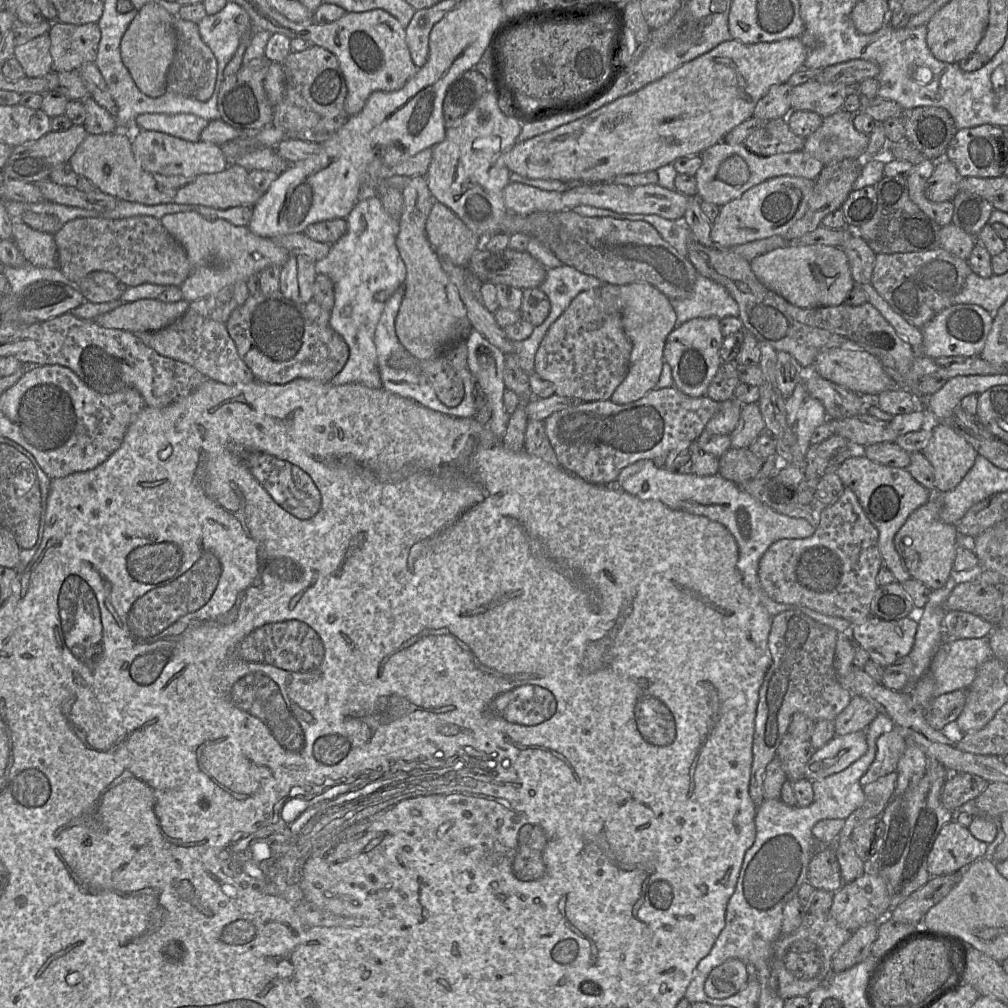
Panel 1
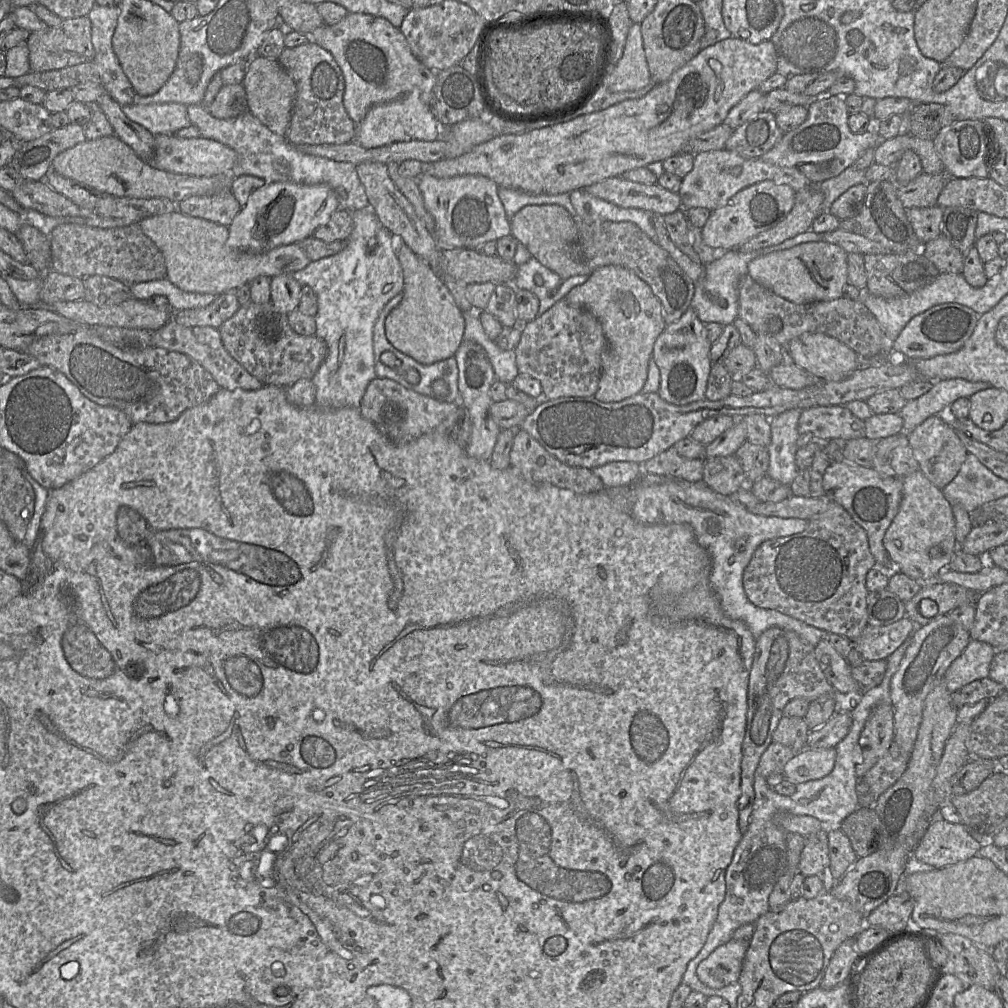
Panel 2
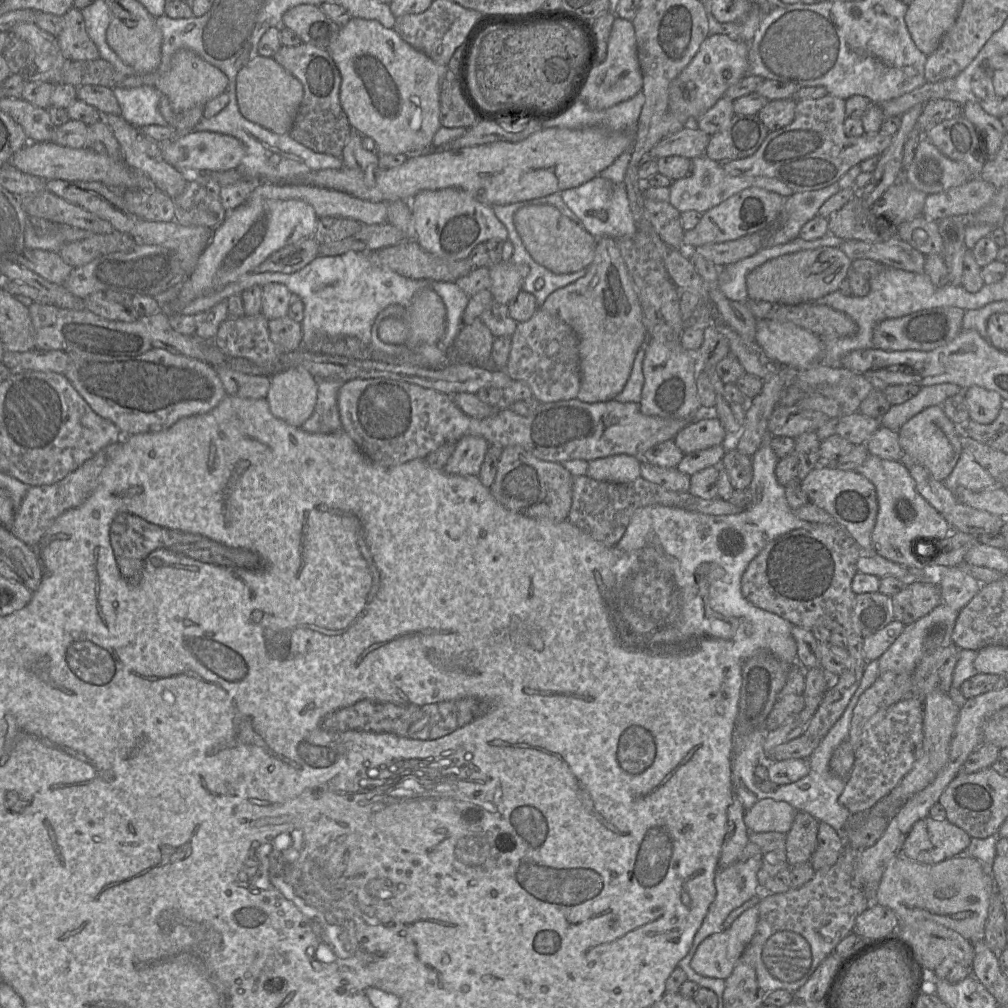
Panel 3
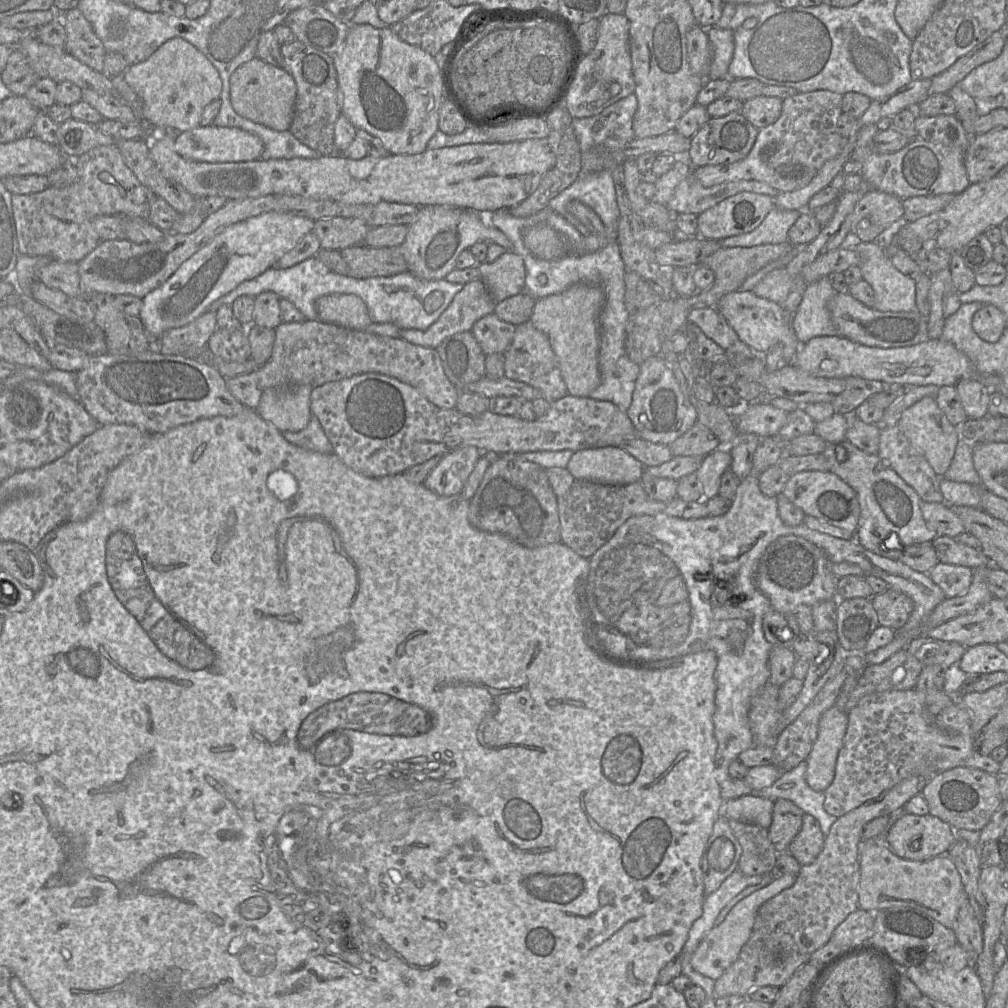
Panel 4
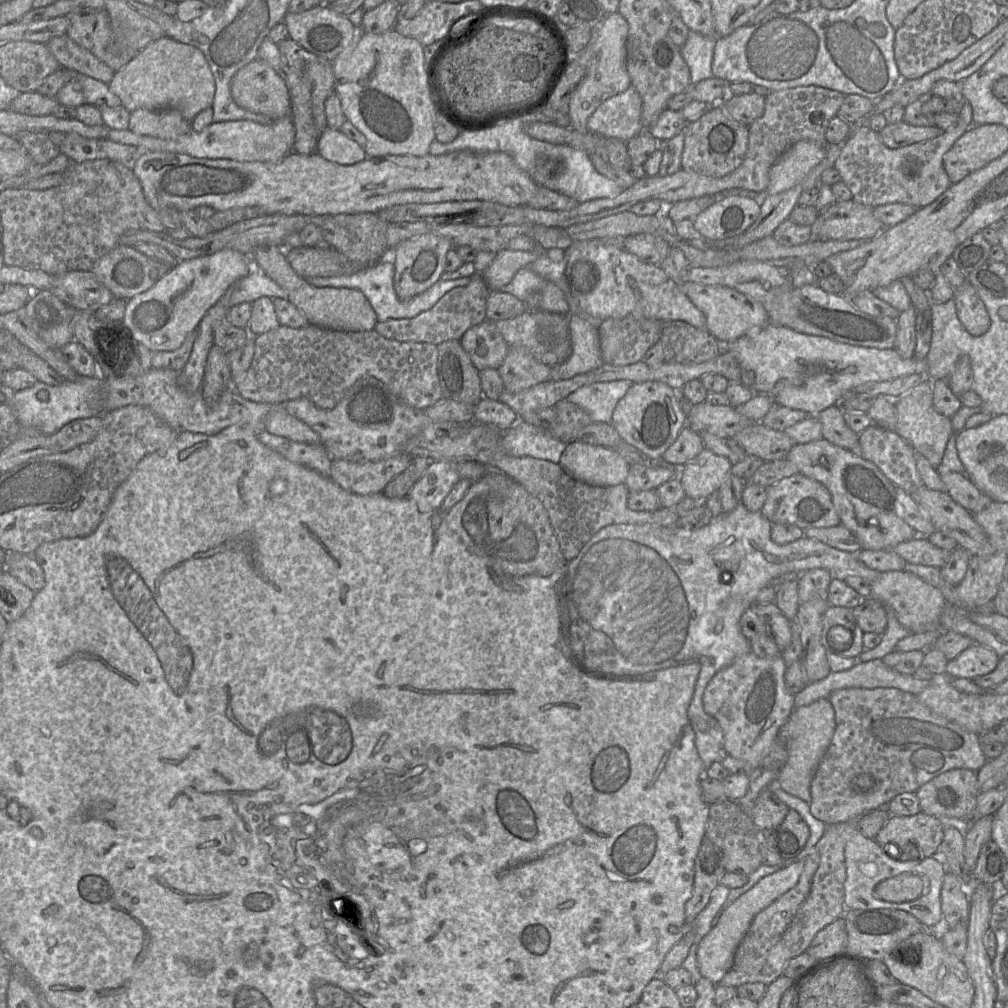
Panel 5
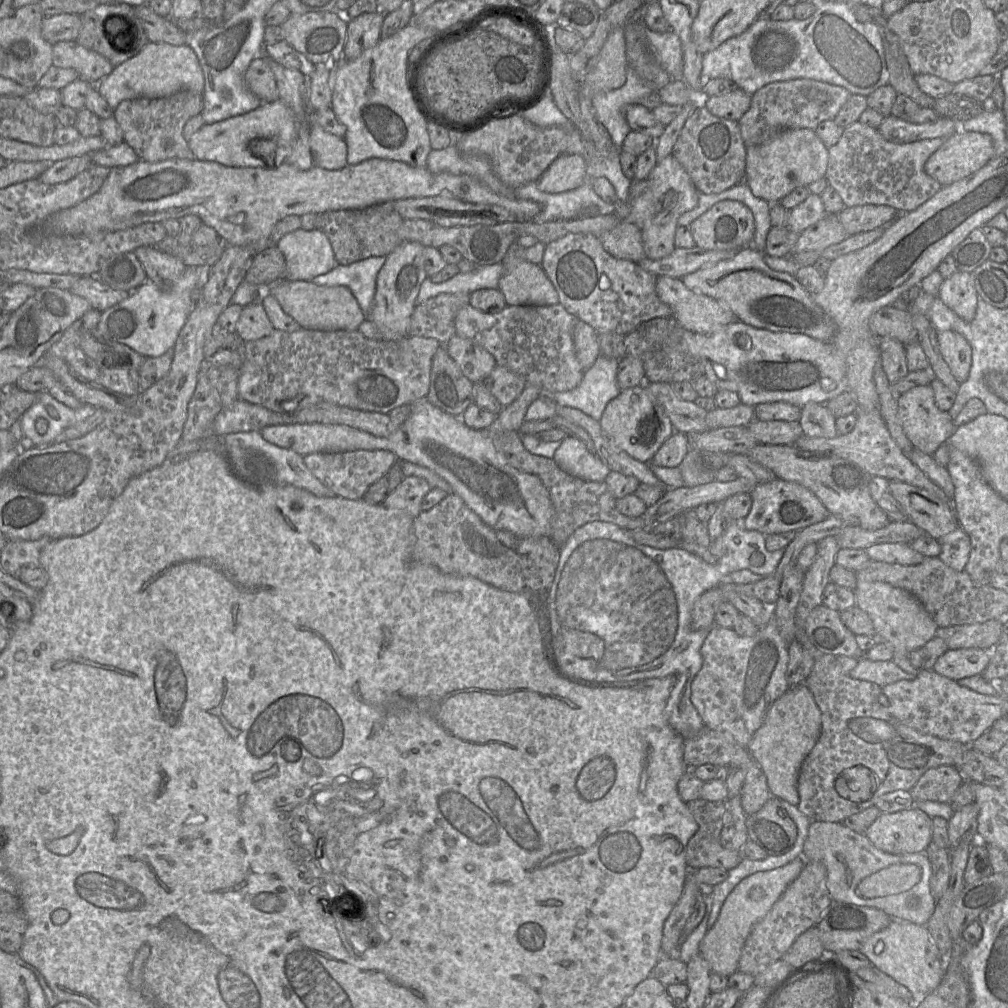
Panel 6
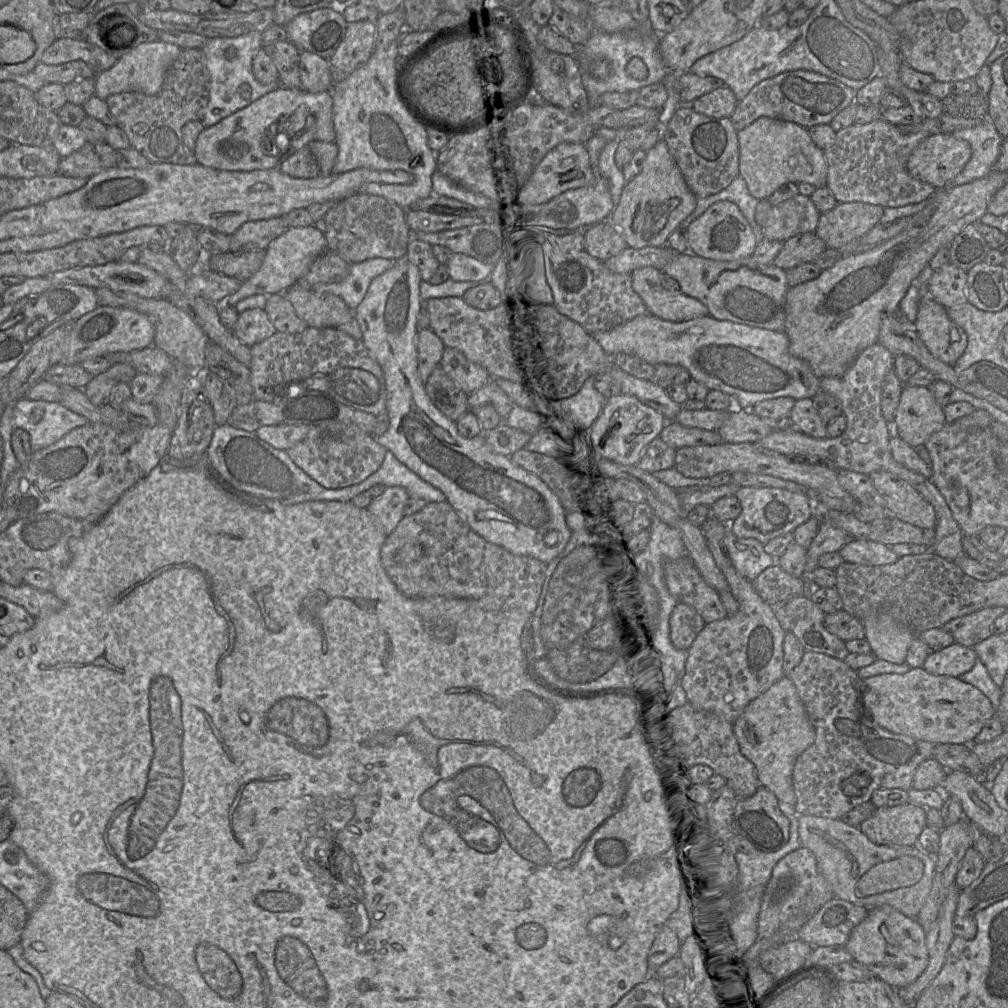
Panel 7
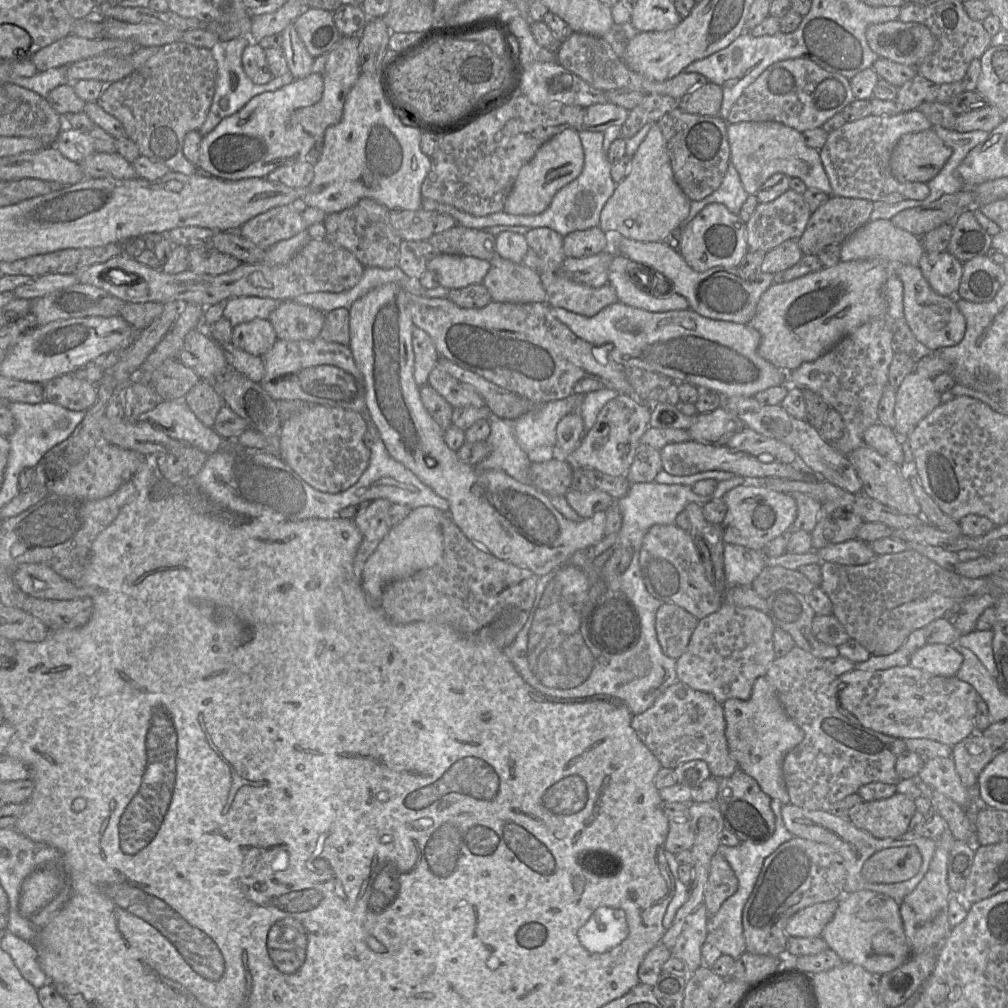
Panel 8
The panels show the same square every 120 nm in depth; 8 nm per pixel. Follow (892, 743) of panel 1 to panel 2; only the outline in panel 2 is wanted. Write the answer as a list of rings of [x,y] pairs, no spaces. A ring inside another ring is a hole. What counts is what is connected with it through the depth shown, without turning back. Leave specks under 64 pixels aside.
[[[891,704],[875,706],[859,737],[861,761],[856,765],[856,776],[865,775],[886,753],[894,741],[894,712]]]

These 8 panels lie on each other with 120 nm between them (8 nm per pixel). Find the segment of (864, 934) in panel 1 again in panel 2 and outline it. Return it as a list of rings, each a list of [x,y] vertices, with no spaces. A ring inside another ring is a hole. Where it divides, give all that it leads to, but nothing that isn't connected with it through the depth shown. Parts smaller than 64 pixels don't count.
[[[847,939],[834,952],[819,988],[829,990],[853,974],[855,966],[865,955],[856,952],[855,939]]]

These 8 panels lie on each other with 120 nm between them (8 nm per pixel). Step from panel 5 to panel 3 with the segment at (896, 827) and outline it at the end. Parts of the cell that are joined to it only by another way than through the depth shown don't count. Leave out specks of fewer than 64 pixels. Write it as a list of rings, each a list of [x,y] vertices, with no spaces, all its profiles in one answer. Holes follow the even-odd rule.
[[[928,817],[917,821],[907,835],[901,855],[918,863],[936,864],[963,857],[971,837],[947,820]]]

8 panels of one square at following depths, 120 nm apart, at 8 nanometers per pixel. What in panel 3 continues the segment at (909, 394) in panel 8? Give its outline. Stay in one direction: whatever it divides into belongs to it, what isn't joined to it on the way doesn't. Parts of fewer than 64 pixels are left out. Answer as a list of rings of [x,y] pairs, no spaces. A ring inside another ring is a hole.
[[[931,406],[916,414],[901,426],[898,435],[903,452],[911,455],[941,482],[952,473],[963,450],[959,428],[946,416],[942,406]]]

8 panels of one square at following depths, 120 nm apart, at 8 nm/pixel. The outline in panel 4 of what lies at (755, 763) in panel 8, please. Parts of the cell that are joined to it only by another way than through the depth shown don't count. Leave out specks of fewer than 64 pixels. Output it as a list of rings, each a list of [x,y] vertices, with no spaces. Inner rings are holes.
[[[834,705],[819,720],[818,735],[806,758],[806,781],[815,791],[825,791],[835,776],[839,751],[847,729],[847,712]]]

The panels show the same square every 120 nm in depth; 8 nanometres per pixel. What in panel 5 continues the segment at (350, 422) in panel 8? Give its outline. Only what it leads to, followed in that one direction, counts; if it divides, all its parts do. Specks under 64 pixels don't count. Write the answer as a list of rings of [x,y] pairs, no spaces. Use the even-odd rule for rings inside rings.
[[[402,452],[380,461],[332,460],[329,477],[352,493],[375,494],[382,492],[394,477],[405,470],[412,458],[411,455]]]

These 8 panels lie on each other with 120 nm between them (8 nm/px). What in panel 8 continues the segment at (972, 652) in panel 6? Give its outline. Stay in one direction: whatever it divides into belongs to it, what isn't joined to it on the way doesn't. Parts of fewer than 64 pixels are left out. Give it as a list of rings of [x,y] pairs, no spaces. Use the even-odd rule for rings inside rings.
[[[925,644],[914,652],[909,659],[909,666],[935,676],[955,676],[963,663],[963,656],[945,644]]]

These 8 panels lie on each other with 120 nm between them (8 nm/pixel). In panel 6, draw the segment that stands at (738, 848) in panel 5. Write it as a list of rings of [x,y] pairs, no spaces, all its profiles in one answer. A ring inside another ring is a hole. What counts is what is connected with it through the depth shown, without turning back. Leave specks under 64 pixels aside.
[[[697,799],[687,802],[687,806],[698,824],[696,833],[686,847],[686,863],[689,870],[702,867],[720,868],[729,871],[742,860],[740,851],[722,846],[720,835],[723,817],[726,812],[725,801]]]

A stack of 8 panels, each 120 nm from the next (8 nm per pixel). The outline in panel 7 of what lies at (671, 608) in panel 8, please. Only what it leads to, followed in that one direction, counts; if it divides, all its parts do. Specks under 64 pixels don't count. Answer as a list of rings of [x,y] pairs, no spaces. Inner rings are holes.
[[[677,603],[670,617],[673,644],[681,650],[689,650],[705,624],[705,621],[695,608],[685,603]]]

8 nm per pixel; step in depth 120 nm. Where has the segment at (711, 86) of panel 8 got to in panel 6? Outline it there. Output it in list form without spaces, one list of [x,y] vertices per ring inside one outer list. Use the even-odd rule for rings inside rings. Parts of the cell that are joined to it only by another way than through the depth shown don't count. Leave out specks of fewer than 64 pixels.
[[[742,89],[703,99],[703,105],[713,115],[732,121],[739,121],[751,105],[752,95]]]

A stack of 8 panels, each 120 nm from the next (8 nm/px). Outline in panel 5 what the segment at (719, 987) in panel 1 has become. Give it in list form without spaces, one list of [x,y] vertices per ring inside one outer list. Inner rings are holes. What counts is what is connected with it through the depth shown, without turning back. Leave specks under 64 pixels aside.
[[[796,860],[777,872],[763,877],[725,909],[716,925],[701,939],[698,945],[698,969],[703,977],[714,984],[721,981],[731,968],[736,949],[750,928],[754,917],[797,885],[804,865],[805,860]]]

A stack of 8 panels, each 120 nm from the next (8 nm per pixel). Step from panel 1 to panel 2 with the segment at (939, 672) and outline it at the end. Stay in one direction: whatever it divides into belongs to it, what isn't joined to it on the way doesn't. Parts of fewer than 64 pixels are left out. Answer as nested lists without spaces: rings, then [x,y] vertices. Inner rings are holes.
[[[971,640],[963,652],[953,660],[944,676],[944,683],[951,693],[966,684],[989,677],[995,649],[988,643]]]

